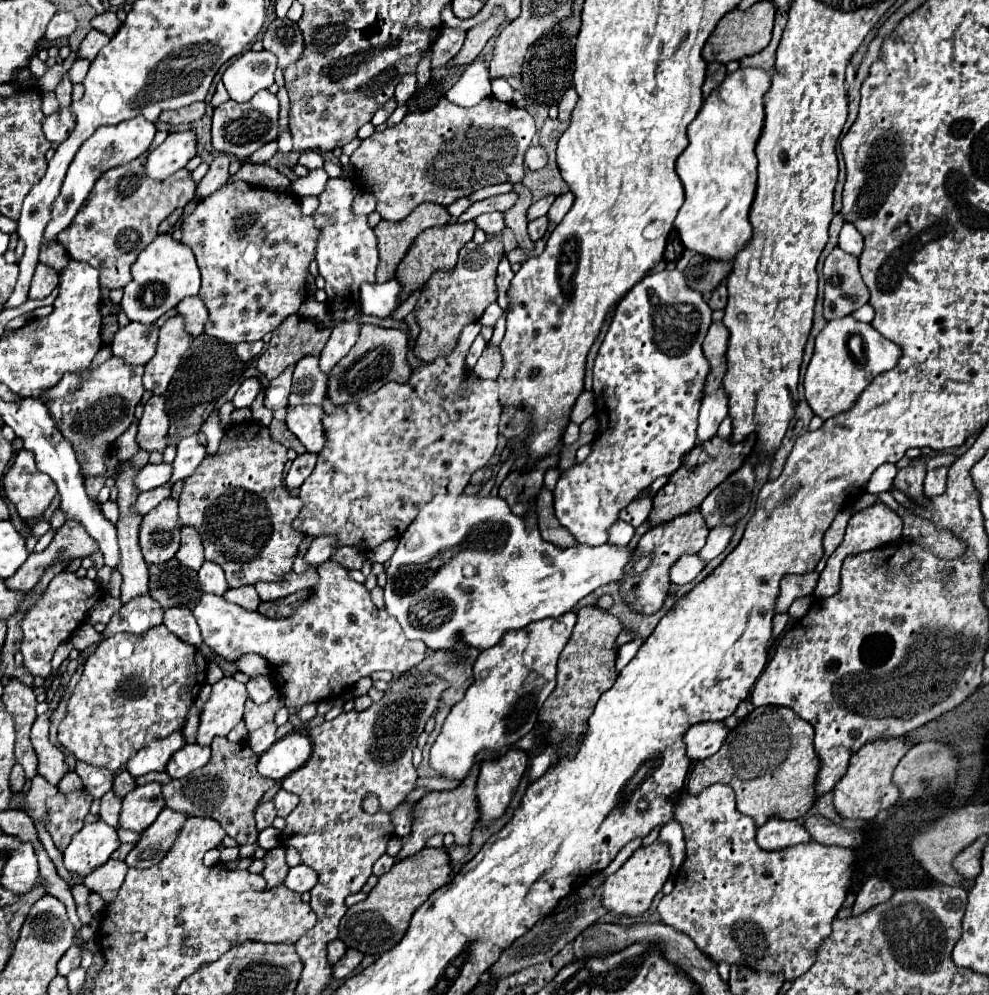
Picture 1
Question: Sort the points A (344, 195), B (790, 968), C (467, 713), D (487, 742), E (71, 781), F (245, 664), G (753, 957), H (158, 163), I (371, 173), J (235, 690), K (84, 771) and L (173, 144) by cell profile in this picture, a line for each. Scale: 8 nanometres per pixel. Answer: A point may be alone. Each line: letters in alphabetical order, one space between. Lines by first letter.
A
B G
C D
E
F
H L
I
J
K

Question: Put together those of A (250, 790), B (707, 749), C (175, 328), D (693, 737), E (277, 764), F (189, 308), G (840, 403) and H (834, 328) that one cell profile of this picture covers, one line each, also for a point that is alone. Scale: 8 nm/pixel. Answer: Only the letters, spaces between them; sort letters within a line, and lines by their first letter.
A
B D
C
E
F
G H

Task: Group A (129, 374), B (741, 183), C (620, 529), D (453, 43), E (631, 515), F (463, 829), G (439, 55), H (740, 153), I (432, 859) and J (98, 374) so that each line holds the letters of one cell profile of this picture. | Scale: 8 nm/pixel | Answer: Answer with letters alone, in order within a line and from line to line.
A J
B H
C
D G
E
F
I

